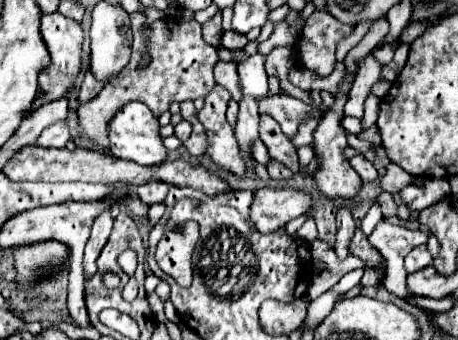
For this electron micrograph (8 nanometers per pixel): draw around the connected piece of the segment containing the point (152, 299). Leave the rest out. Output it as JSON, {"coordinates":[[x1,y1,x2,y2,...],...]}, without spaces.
{"coordinates":[[153,292,153,294,147,294,147,300,149,300,149,306,151,306,151,310,153,310,153,314,155,314,155,318,159,320,159,322,163,322,163,324,167,324,169,320,165,318,165,312,163,312,163,300]]}

